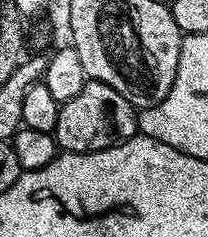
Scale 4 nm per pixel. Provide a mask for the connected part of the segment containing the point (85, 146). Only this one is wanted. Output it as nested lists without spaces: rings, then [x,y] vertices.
[[[87,80],[86,85],[73,99],[61,102],[54,128],[54,142],[63,153],[91,153],[128,140],[138,133],[138,113],[133,105],[112,91],[108,83]]]

